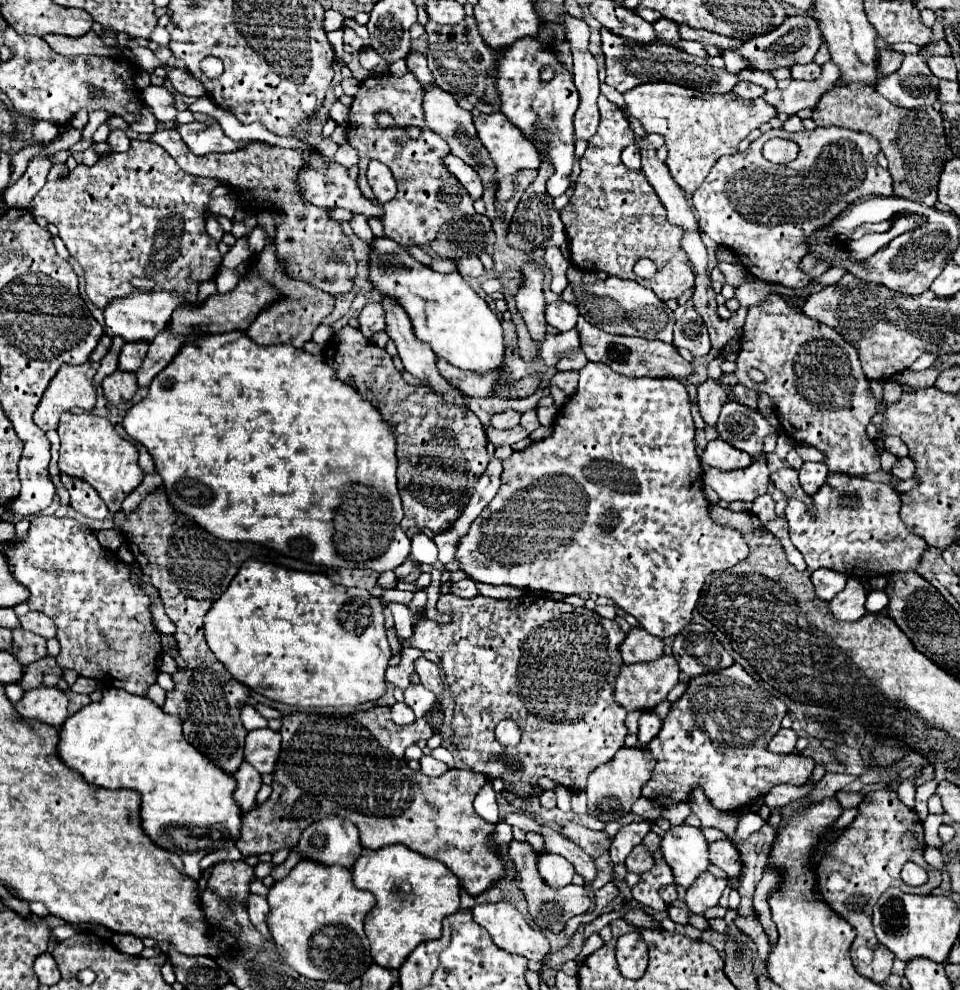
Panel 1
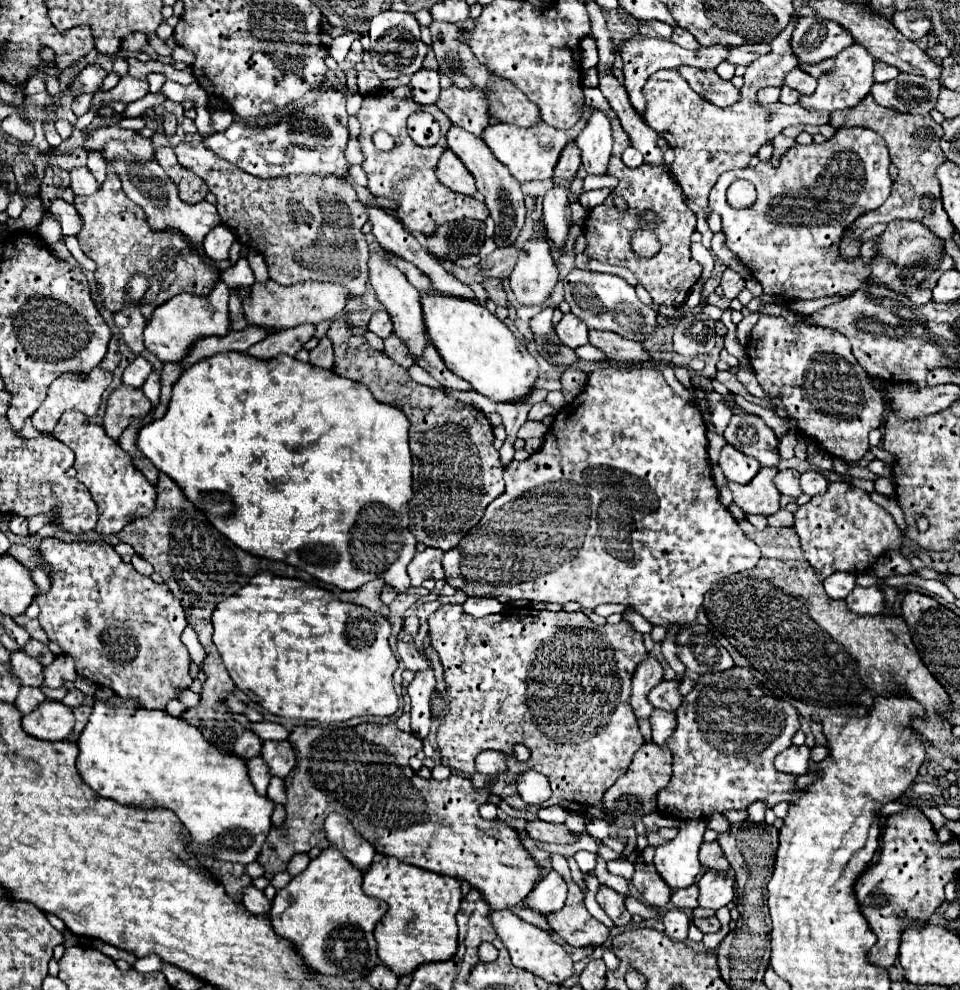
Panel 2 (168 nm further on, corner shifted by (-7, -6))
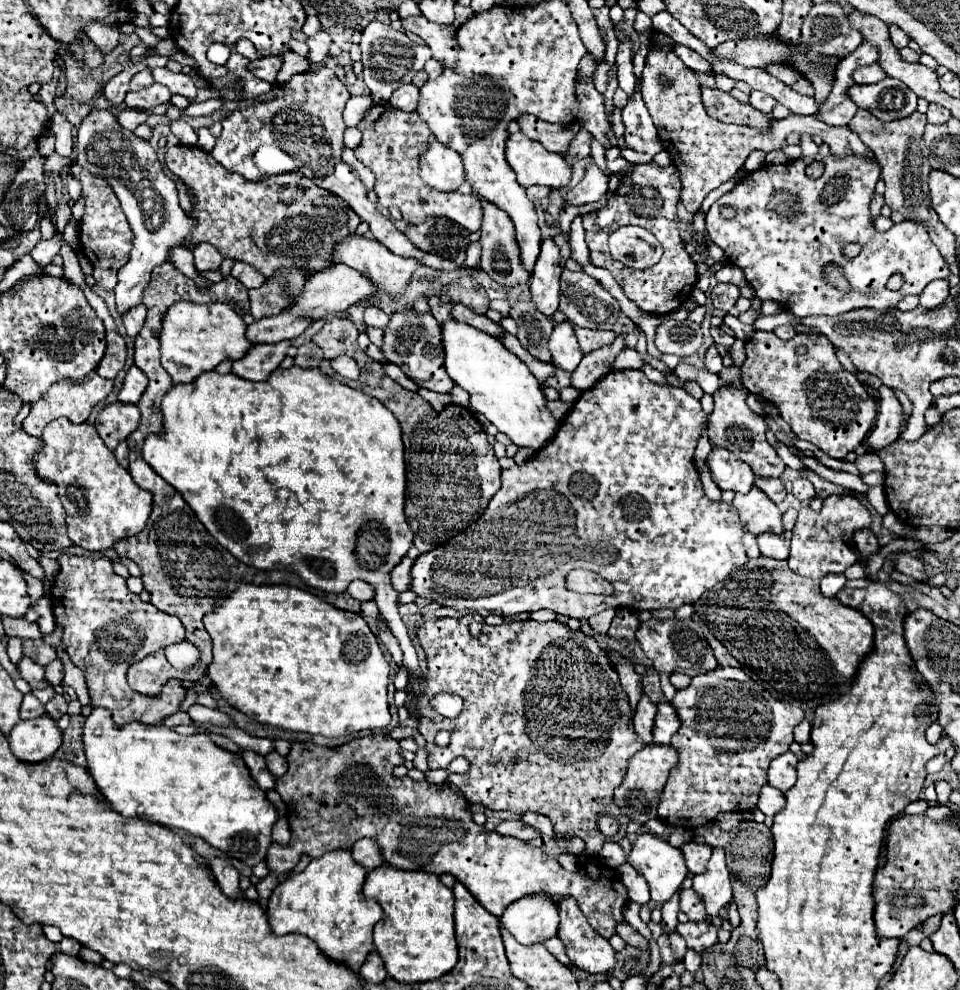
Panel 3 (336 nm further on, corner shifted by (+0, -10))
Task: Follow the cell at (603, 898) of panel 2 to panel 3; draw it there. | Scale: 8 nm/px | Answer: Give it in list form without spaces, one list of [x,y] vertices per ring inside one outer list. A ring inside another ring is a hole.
[[[620,922],[620,924],[616,924],[616,934],[618,934],[626,944],[632,944],[632,946],[642,948],[642,950],[648,948],[648,940],[646,940],[638,930],[634,930],[628,922]]]

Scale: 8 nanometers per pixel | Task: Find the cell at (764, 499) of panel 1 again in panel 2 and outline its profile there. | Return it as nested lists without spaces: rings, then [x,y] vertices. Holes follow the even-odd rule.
[[[781,508],[781,512],[777,516],[769,518],[769,524],[773,524],[773,526],[793,526],[793,522],[795,522],[793,514],[787,512],[785,508]]]

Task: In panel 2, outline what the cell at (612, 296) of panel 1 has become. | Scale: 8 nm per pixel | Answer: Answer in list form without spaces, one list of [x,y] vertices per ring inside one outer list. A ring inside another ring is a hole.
[[[571,270],[565,280],[565,300],[571,306],[571,312],[579,316],[589,328],[597,330],[609,330],[619,336],[631,338],[631,340],[643,340],[643,316],[639,310],[645,310],[645,304],[637,300],[635,288],[629,286],[623,278],[615,274],[599,274],[599,272],[587,272],[587,270]]]

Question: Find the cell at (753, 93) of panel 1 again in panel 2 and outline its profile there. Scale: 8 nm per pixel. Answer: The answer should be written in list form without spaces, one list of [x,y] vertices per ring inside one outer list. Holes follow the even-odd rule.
[[[765,86],[757,92],[757,98],[761,104],[771,104],[771,102],[779,102],[779,92],[781,88],[779,86]]]

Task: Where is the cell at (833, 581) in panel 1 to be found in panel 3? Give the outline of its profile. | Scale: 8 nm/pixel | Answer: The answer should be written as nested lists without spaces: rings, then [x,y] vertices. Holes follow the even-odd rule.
[[[828,574],[820,582],[820,590],[822,590],[824,596],[834,598],[844,588],[844,584],[846,584],[846,576],[844,574]]]

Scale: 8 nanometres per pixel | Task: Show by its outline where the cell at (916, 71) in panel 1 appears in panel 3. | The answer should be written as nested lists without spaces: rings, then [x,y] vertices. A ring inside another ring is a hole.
[[[884,78],[868,86],[852,86],[848,94],[860,108],[870,110],[886,122],[910,116],[918,104],[918,96],[896,78]]]

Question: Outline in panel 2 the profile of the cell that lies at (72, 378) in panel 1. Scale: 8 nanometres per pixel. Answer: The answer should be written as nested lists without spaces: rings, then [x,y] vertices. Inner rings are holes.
[[[99,366],[93,368],[89,374],[63,374],[59,376],[51,386],[49,386],[49,394],[45,398],[45,402],[41,404],[41,408],[31,416],[33,420],[33,426],[39,430],[39,432],[45,432],[45,434],[51,434],[59,416],[65,412],[65,410],[77,410],[77,412],[83,412],[85,416],[95,416],[99,406],[101,406],[101,398],[103,398],[103,392],[107,390],[107,386],[111,384],[111,378],[113,374],[111,372],[105,372],[101,370]]]

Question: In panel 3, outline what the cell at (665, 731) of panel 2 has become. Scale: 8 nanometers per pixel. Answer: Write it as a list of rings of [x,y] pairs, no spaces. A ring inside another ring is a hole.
[[[668,702],[658,704],[658,712],[656,712],[654,728],[652,728],[654,742],[656,744],[670,744],[670,738],[678,728],[680,728],[680,722],[678,722],[676,710]]]

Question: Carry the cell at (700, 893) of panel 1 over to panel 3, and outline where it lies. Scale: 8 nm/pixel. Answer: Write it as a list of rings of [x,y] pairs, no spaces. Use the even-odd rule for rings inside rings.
[[[714,848],[706,872],[696,874],[692,878],[692,888],[698,892],[700,900],[704,902],[704,910],[708,912],[710,918],[716,918],[720,910],[732,900],[730,872],[726,868],[722,848]]]

